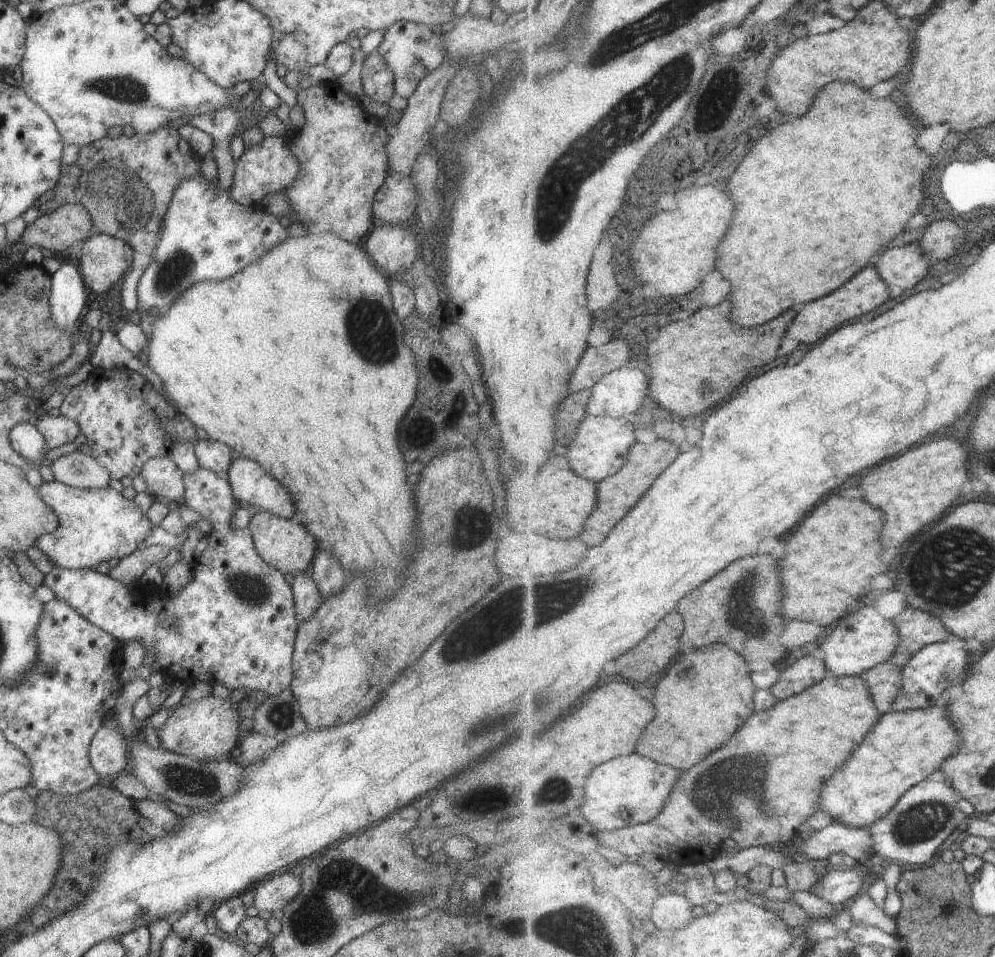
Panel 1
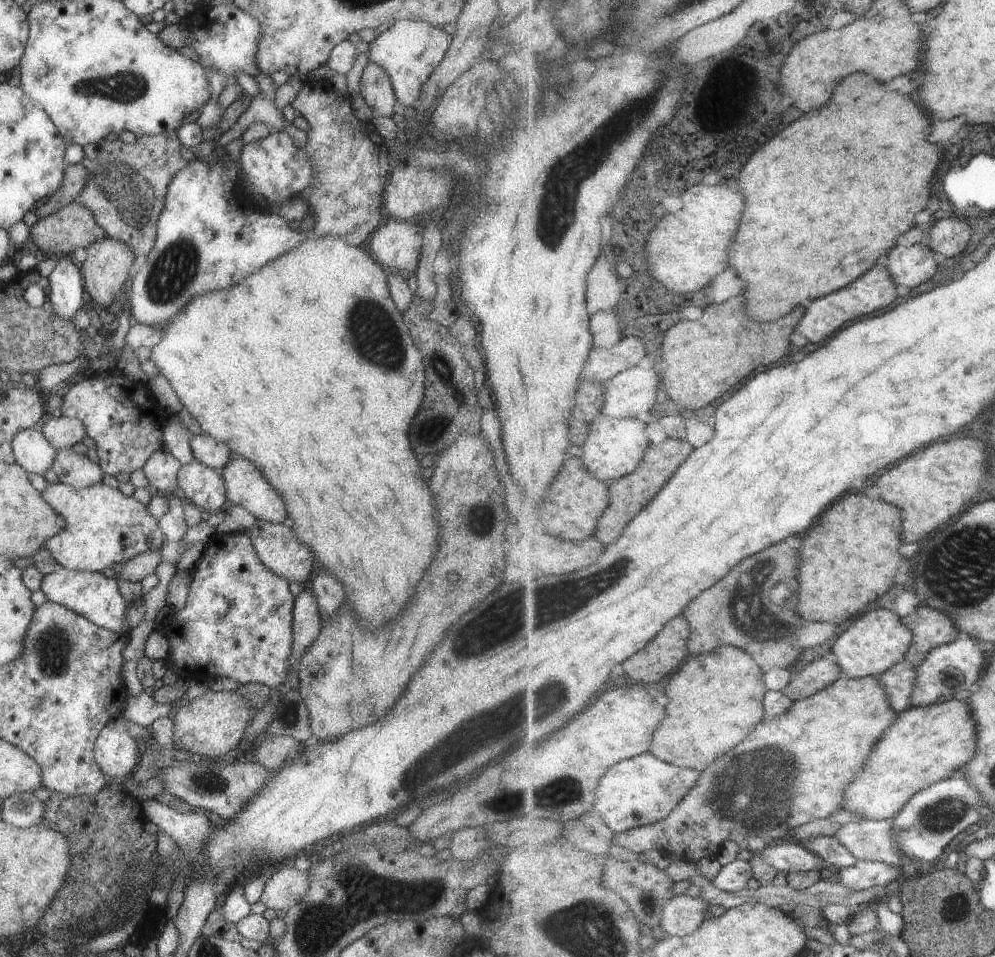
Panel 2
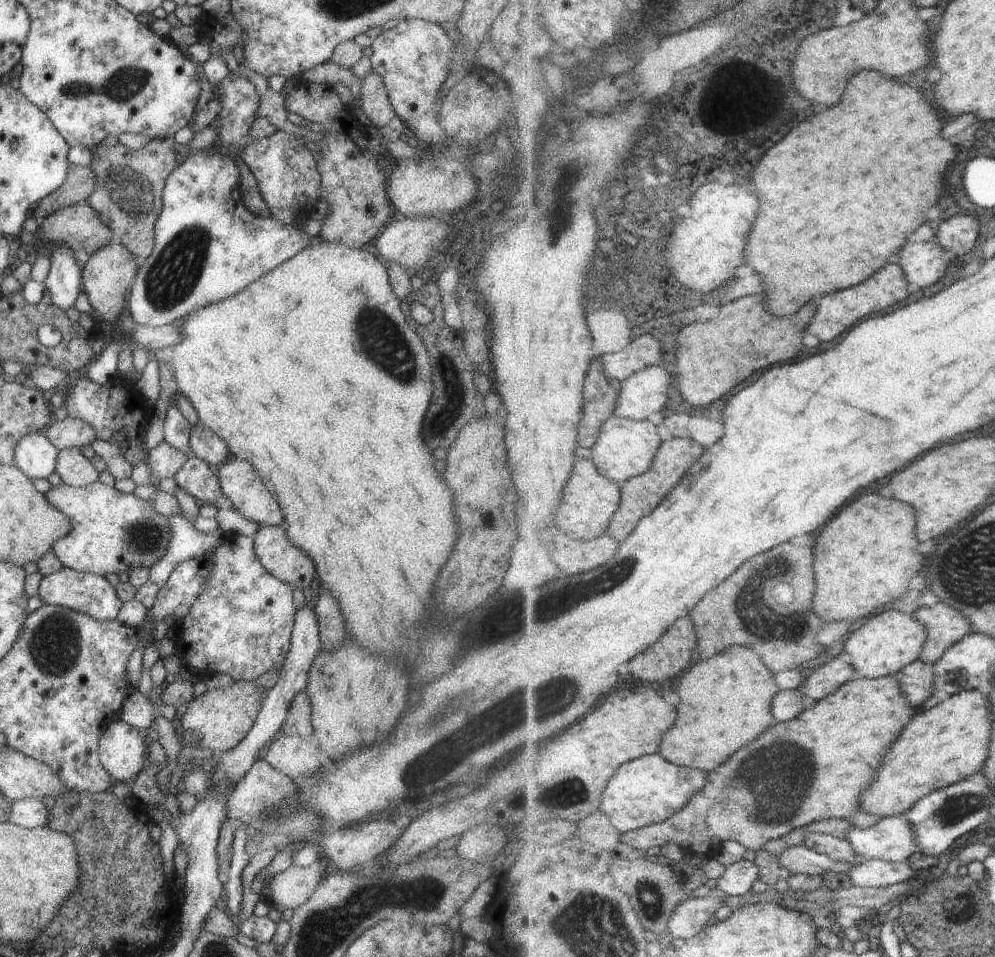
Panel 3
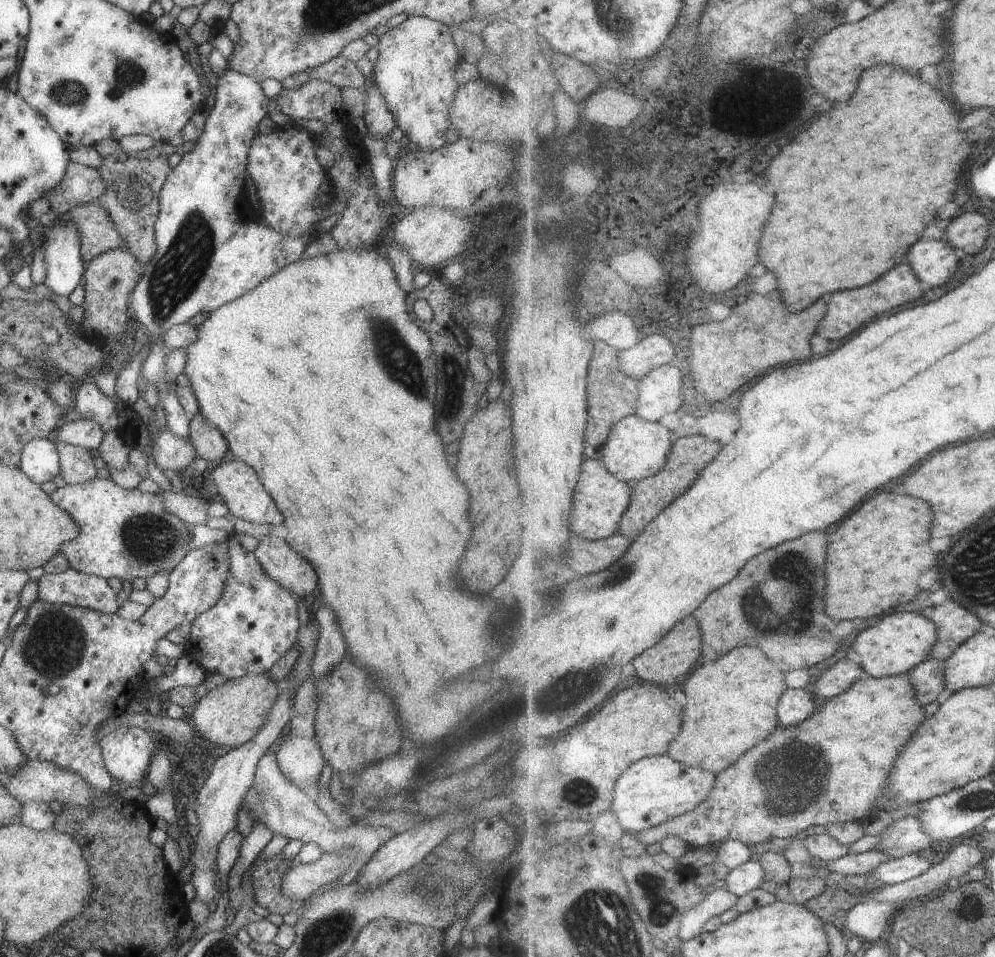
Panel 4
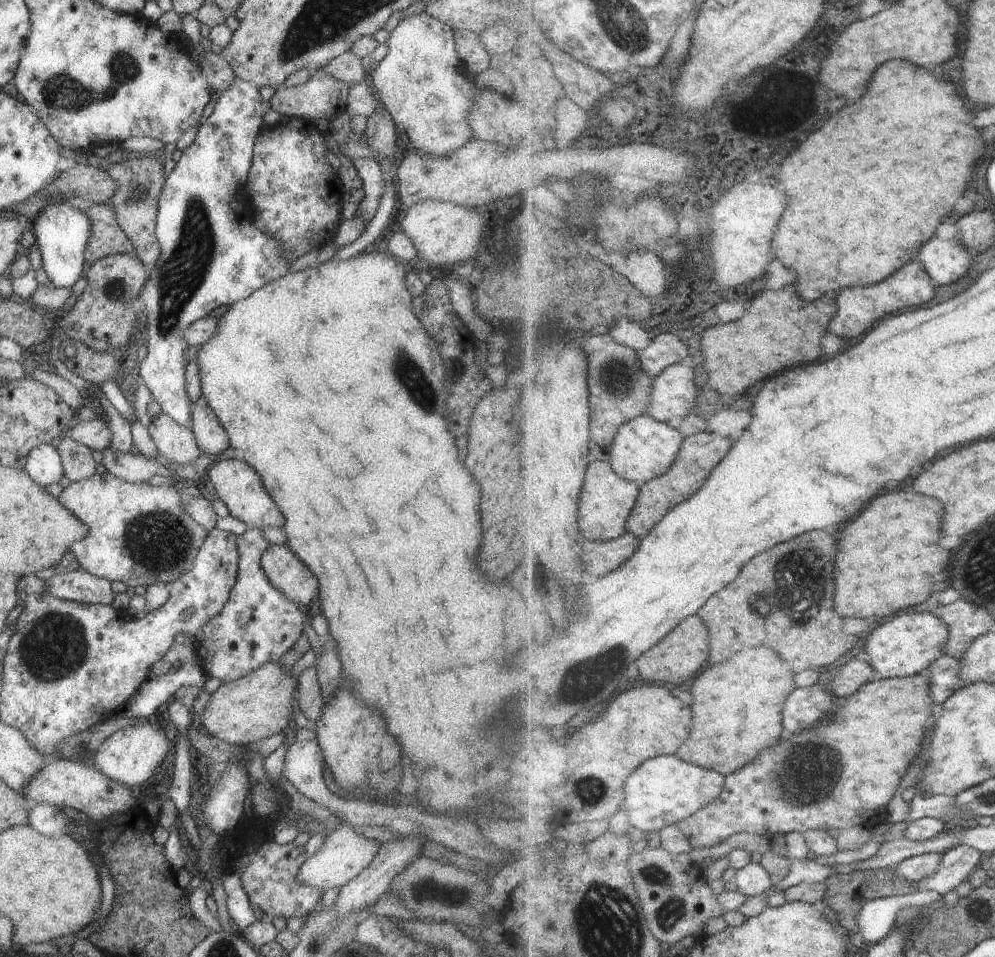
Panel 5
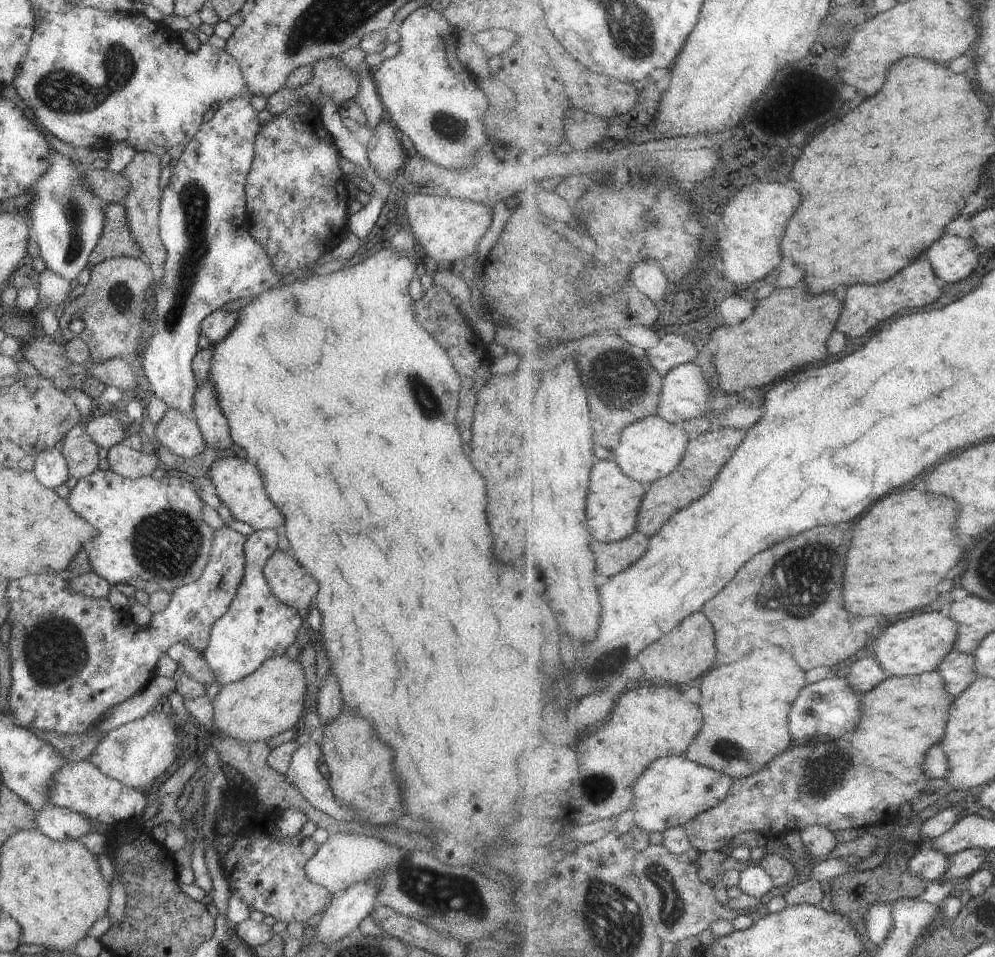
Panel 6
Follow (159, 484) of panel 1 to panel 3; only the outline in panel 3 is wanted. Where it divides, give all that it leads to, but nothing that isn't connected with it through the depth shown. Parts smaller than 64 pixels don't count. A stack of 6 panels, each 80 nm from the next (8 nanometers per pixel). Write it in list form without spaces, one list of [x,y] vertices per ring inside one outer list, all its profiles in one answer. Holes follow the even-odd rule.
[[[161,441],[155,445],[145,457],[153,484],[157,486],[157,482],[161,479],[173,477],[189,456],[185,451],[171,446],[167,441]]]

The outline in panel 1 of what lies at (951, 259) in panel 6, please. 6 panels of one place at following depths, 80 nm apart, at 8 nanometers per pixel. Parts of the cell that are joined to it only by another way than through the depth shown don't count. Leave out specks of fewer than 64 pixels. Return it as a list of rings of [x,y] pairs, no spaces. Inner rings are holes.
[[[913,243],[883,250],[872,265],[890,288],[897,286],[904,291],[915,288],[929,274],[931,263],[922,246]]]

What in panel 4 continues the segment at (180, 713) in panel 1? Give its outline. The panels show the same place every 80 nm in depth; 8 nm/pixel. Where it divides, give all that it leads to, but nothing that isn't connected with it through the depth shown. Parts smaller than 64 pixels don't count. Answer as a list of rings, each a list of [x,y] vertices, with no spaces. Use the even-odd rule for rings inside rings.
[[[268,670],[257,676],[241,676],[227,679],[221,686],[215,686],[202,698],[197,698],[191,709],[193,734],[197,740],[209,742],[215,746],[240,746],[244,744],[265,724],[265,716],[277,696],[281,686],[279,680],[271,680]]]

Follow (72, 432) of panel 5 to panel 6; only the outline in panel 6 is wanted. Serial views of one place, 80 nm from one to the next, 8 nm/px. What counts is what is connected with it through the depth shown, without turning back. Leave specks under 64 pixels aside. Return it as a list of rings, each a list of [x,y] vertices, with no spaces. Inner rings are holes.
[[[109,415],[92,418],[83,426],[83,434],[89,436],[89,440],[95,446],[109,449],[126,441],[123,438],[123,426]]]

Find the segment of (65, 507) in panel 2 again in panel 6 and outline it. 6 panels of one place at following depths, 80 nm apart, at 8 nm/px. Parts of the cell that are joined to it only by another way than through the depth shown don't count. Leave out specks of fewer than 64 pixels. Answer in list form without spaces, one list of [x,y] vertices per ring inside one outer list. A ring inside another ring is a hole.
[[[96,469],[89,476],[77,480],[63,500],[77,516],[95,529],[96,534],[85,540],[79,551],[86,554],[90,572],[107,580],[109,585],[126,584],[147,595],[155,590],[171,593],[175,588],[191,584],[199,578],[207,564],[213,530],[203,522],[201,508],[204,503],[197,496],[194,486],[182,478],[166,474],[161,480],[153,480],[150,476],[127,478],[109,469]]]

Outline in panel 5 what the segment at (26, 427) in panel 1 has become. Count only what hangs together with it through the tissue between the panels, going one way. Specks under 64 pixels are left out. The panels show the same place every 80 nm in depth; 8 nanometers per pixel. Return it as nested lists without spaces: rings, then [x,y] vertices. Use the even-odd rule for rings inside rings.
[[[54,443],[33,446],[27,452],[23,470],[41,487],[58,483],[62,477],[62,468]]]

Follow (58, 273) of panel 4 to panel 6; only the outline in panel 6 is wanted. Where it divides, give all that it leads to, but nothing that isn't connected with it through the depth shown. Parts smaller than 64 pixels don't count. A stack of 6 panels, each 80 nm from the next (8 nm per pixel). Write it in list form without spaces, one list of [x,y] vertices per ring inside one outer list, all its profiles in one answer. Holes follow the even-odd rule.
[[[51,151],[47,172],[43,172],[43,176],[39,176],[35,184],[31,184],[30,192],[33,192],[33,196],[26,213],[30,233],[37,243],[45,270],[57,274],[67,282],[73,281],[89,266],[89,252],[99,240],[103,228],[103,206],[106,204],[93,196],[87,184],[83,184],[80,171],[83,166],[80,161],[73,162]]]

